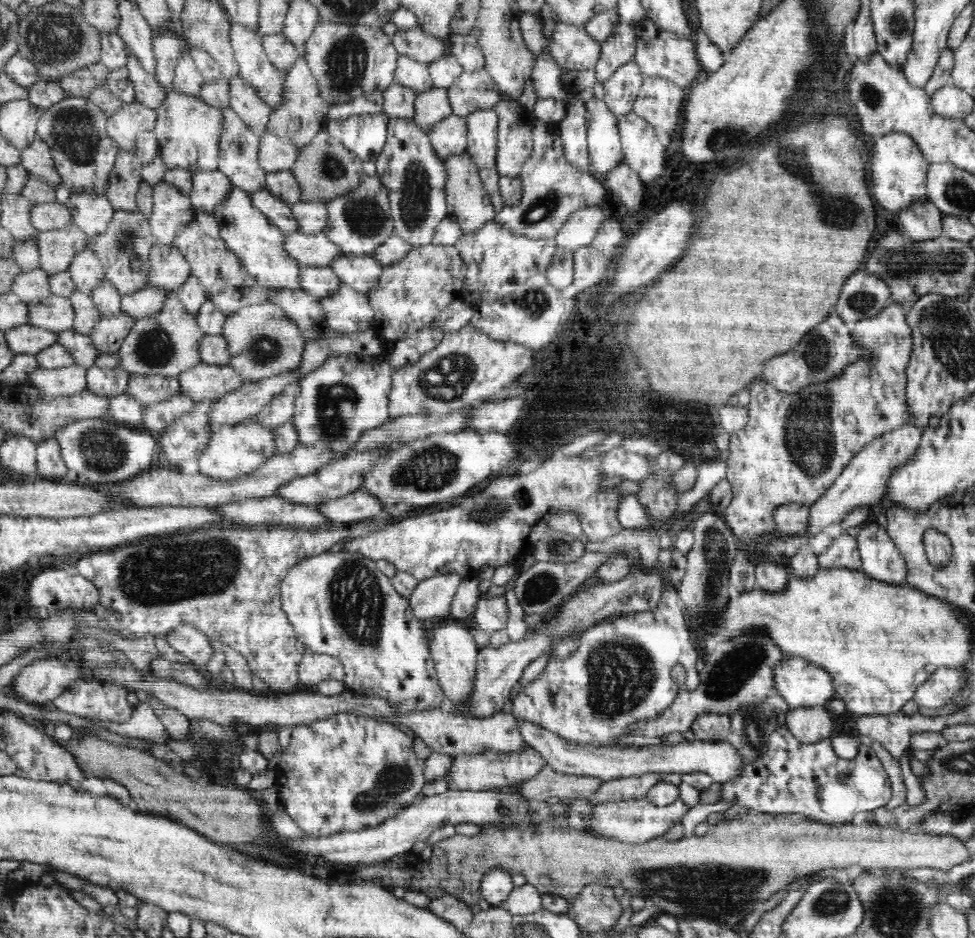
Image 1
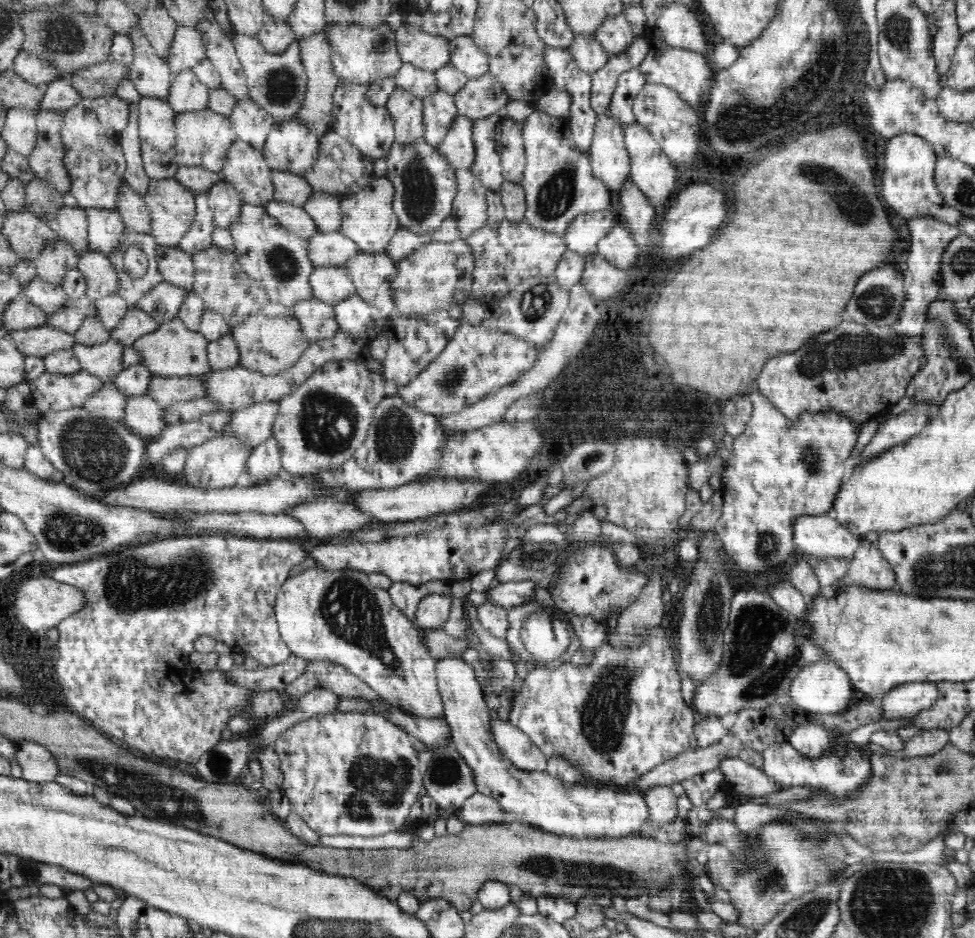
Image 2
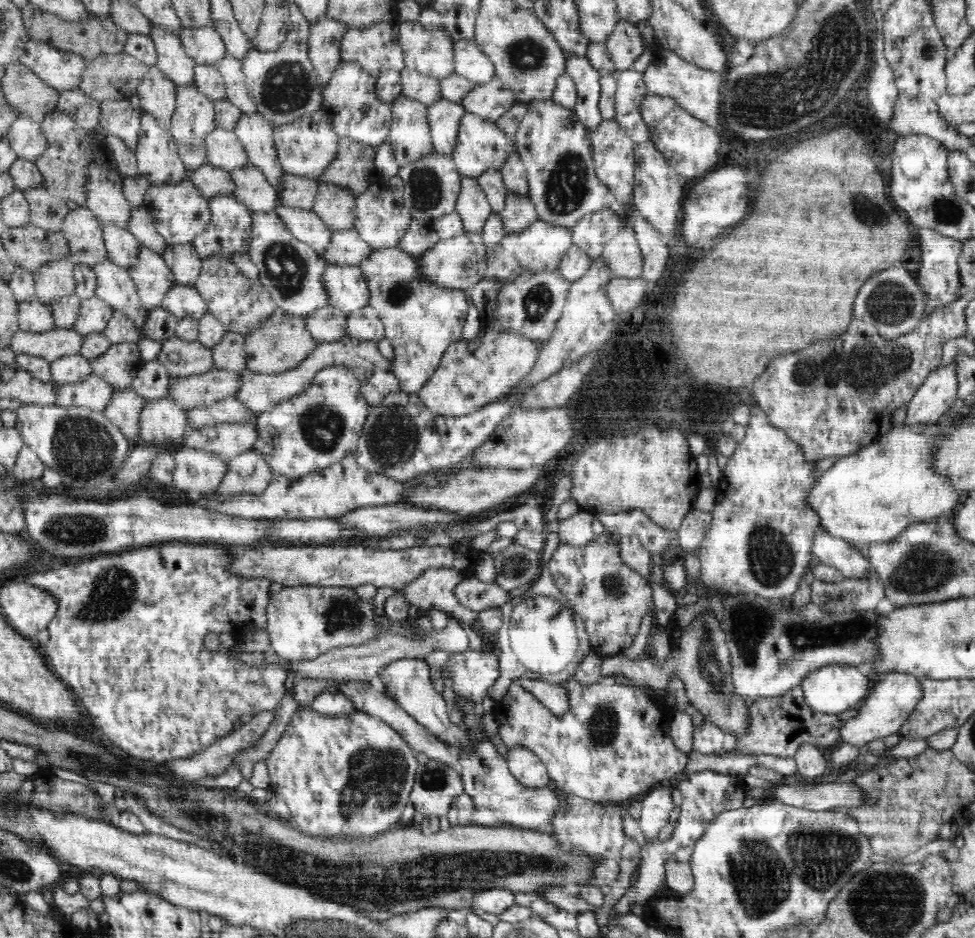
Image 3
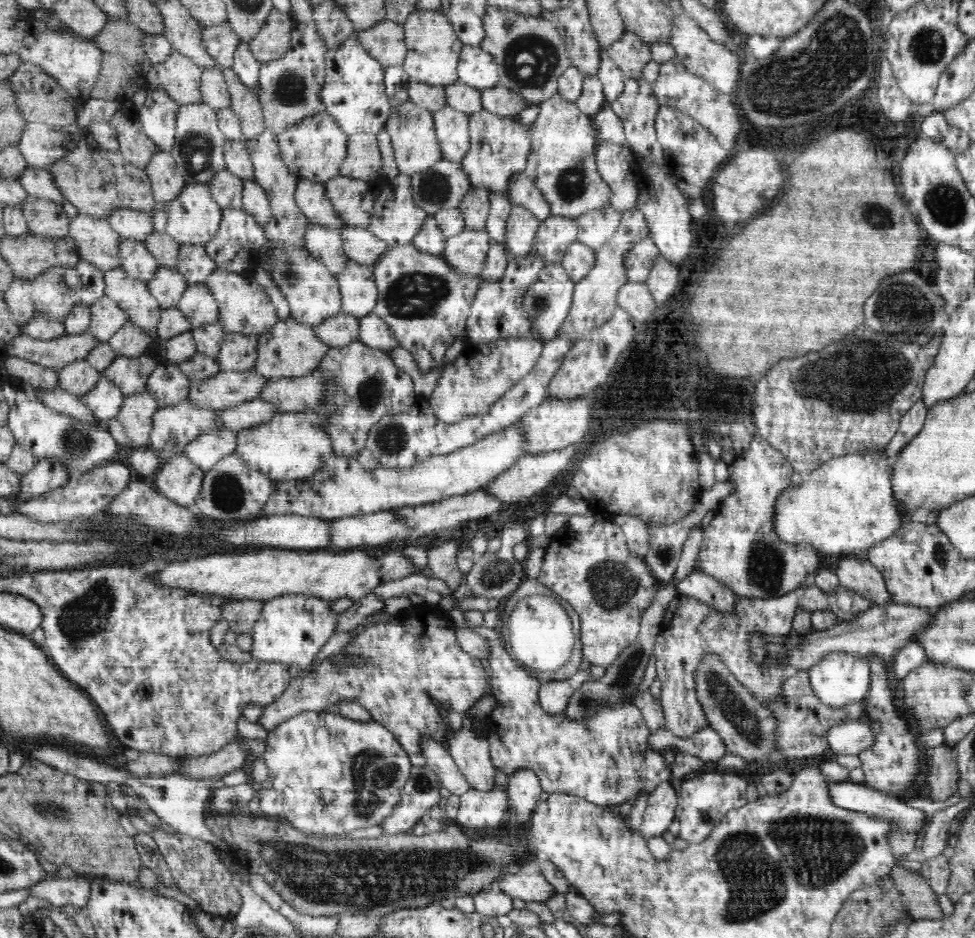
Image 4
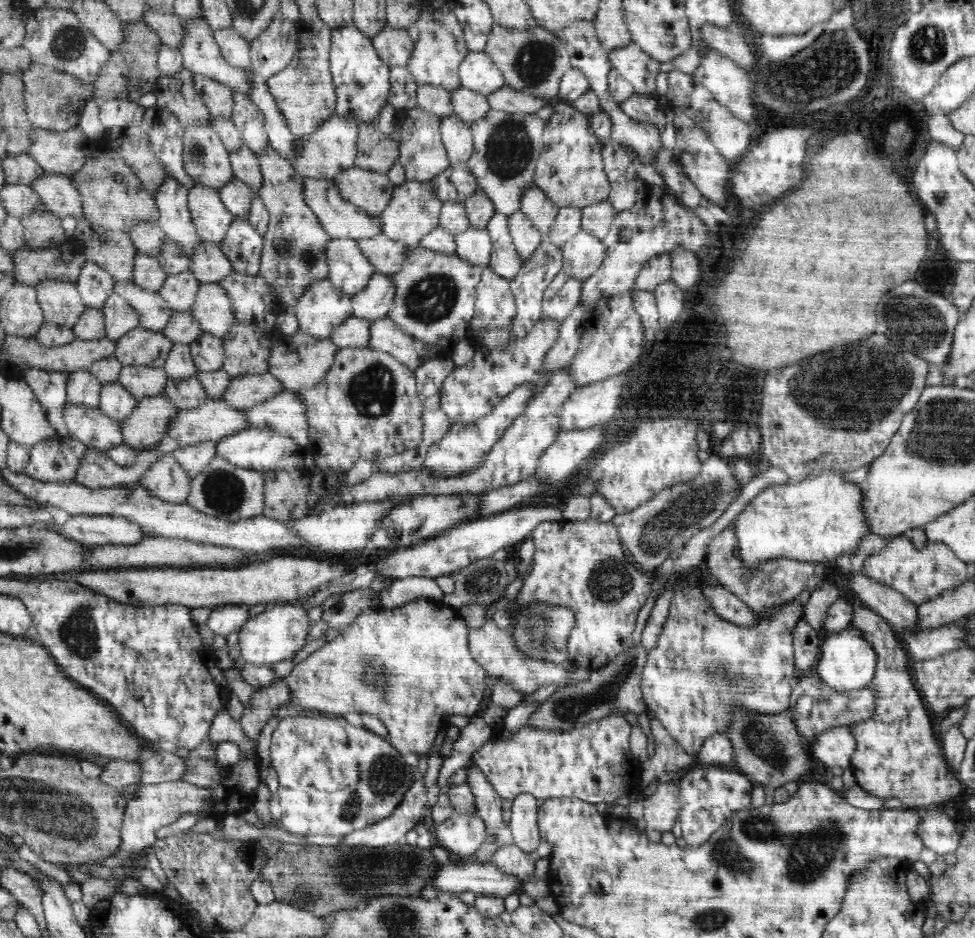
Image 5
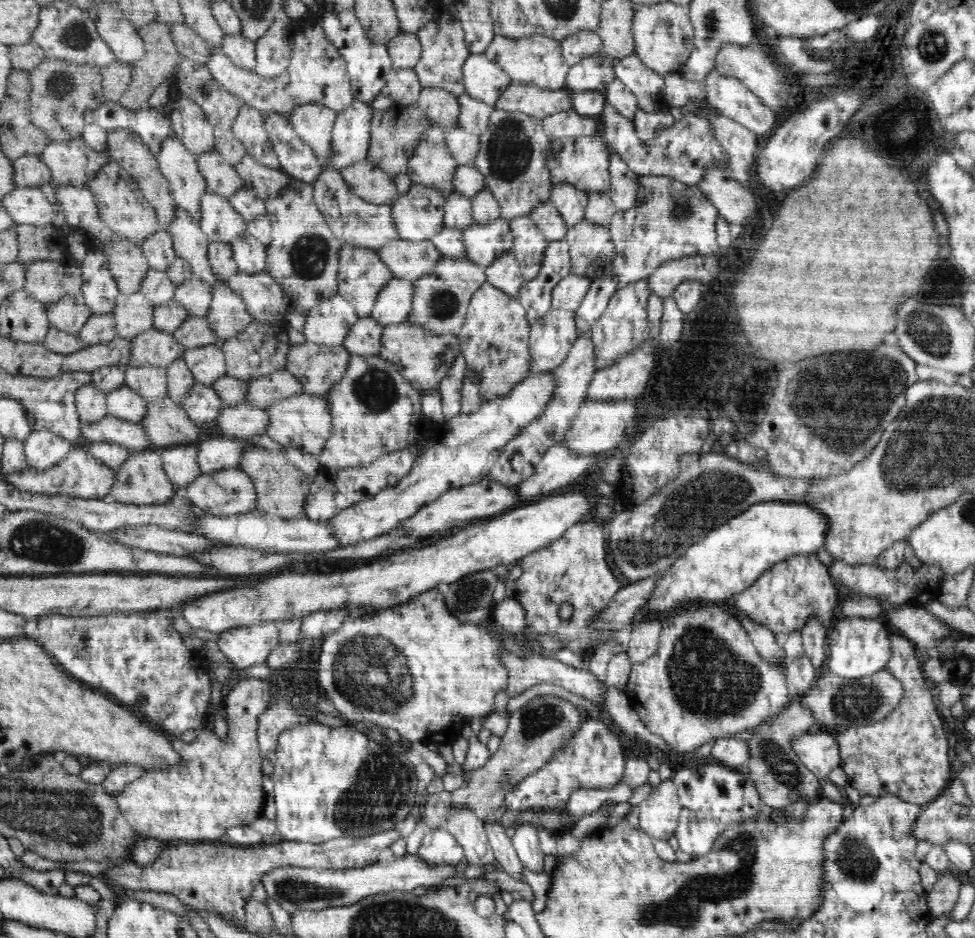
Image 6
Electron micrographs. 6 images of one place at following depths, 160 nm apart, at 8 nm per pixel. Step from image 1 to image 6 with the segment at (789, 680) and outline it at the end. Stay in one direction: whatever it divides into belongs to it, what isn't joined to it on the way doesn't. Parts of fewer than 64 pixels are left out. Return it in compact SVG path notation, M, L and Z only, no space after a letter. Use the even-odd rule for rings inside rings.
M846 618L846 620L840 620L827 637L825 673L853 679L870 676L874 672L886 669L892 656L888 632L884 619Z

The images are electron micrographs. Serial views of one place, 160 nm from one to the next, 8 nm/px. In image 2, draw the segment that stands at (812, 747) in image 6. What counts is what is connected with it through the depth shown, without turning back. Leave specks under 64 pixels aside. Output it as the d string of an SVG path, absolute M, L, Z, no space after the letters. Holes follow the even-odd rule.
M909 682L901 685L894 685L881 699L875 700L874 705L879 705L883 718L894 720L916 716L921 710L930 708L938 698L937 682Z

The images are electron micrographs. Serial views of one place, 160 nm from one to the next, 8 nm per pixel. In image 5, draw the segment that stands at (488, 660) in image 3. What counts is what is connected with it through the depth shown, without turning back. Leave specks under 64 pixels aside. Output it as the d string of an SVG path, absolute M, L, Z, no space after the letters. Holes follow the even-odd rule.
M416 598L416 600L412 600L412 602L392 609L381 608L379 610L372 610L366 608L352 623L344 629L341 629L338 636L328 641L327 644L320 649L309 654L304 661L294 666L288 676L282 679L284 683L288 685L288 688L290 688L290 702L288 702L288 704L295 704L296 706L311 709L315 712L327 713L331 716L341 716L347 712L357 712L359 714L364 713L375 716L386 725L389 733L389 742L396 750L399 750L401 754L415 752L419 756L427 753L430 748L432 748L432 744L434 744L436 740L440 727L442 727L445 720L450 717L450 714L472 717L478 712L480 702L482 702L484 696L486 696L486 688L488 688L488 686L486 686L487 672L486 669L472 657L472 653L468 648L468 628L457 610L443 605L442 602L434 602L426 598Z

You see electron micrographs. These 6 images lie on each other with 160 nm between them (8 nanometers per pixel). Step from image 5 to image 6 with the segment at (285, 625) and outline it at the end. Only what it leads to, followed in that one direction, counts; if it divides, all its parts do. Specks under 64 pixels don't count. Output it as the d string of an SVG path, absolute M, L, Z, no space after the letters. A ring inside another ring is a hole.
M268 622L250 627L237 627L236 629L222 632L217 640L217 645L224 656L233 662L236 669L252 668L266 662L268 655L278 646L278 629L282 622Z

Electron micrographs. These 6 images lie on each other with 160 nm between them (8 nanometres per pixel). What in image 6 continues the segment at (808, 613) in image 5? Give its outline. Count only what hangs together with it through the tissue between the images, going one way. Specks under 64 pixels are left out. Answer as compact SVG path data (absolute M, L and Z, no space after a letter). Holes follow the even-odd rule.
M809 619L801 631L805 655L810 659L818 676L824 675L827 658L827 627L818 619Z

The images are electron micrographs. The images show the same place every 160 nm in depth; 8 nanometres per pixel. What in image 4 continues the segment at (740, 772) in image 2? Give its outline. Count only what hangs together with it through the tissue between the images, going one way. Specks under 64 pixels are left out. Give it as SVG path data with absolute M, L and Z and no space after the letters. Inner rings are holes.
M851 780L830 782L828 791L832 802L838 807L888 819L914 834L922 834L926 830L926 814L920 809L906 805L903 798Z

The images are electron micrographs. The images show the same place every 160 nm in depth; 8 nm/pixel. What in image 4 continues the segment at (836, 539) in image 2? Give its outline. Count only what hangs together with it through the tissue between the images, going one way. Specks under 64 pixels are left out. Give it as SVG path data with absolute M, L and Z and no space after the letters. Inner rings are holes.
M852 555L841 556L836 574L840 586L870 600L872 604L893 603L882 573L870 561L859 561Z

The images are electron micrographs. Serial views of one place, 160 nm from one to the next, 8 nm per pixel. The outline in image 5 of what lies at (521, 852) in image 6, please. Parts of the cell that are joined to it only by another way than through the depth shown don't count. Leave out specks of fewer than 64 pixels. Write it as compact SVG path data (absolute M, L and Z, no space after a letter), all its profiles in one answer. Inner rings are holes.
M518 794L512 800L509 827L513 842L526 854L536 852L536 848L542 842L537 823L537 799L532 794Z

